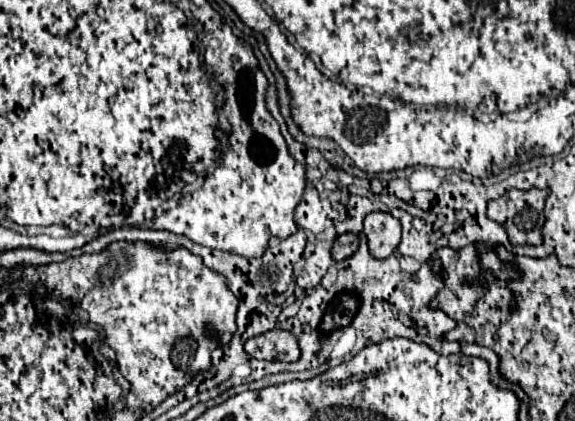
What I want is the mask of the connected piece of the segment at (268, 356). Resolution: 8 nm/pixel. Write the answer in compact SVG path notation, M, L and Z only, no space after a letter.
M270 330L244 344L244 350L256 360L282 360L296 362L300 358L300 348L294 334L286 330Z

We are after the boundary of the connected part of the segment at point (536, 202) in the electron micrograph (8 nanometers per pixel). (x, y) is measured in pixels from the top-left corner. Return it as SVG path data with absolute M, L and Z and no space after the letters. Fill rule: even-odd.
M510 190L506 196L492 200L488 204L488 216L502 224L502 228L508 232L508 238L512 244L524 246L524 244L540 244L542 242L542 224L544 224L544 200L548 196L548 190Z

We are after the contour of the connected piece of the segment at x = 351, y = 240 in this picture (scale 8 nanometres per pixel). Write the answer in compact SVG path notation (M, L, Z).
M342 234L334 240L332 258L334 260L344 260L344 258L352 256L356 250L358 250L358 238L354 234Z

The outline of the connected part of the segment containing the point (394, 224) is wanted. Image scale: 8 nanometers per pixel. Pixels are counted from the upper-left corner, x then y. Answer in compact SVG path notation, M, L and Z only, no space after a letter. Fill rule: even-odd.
M372 212L364 218L364 234L368 238L370 254L378 260L392 256L400 244L400 222L386 212Z

